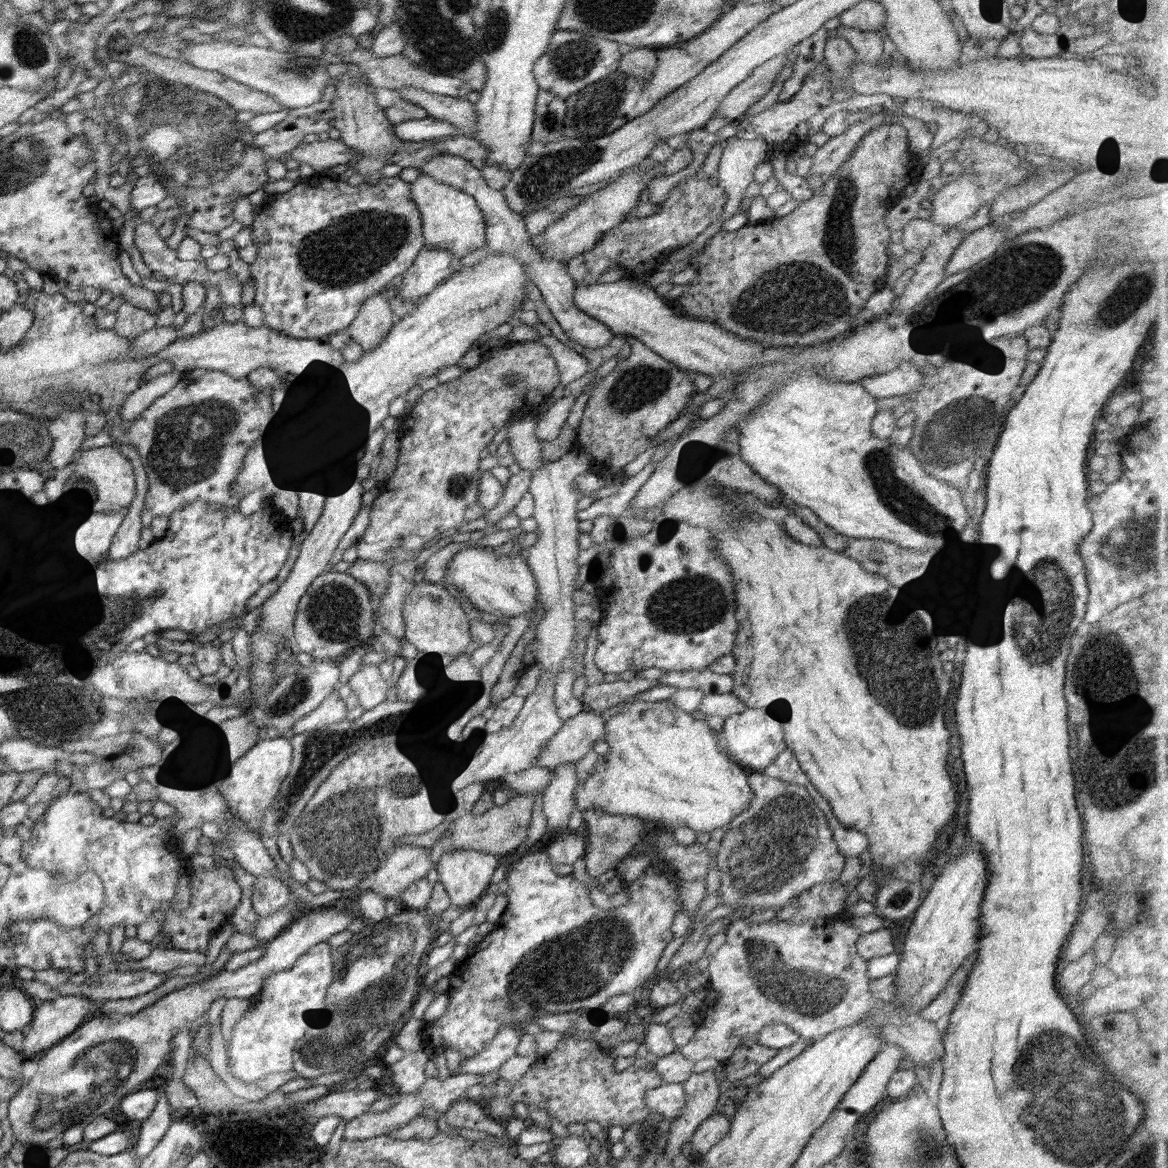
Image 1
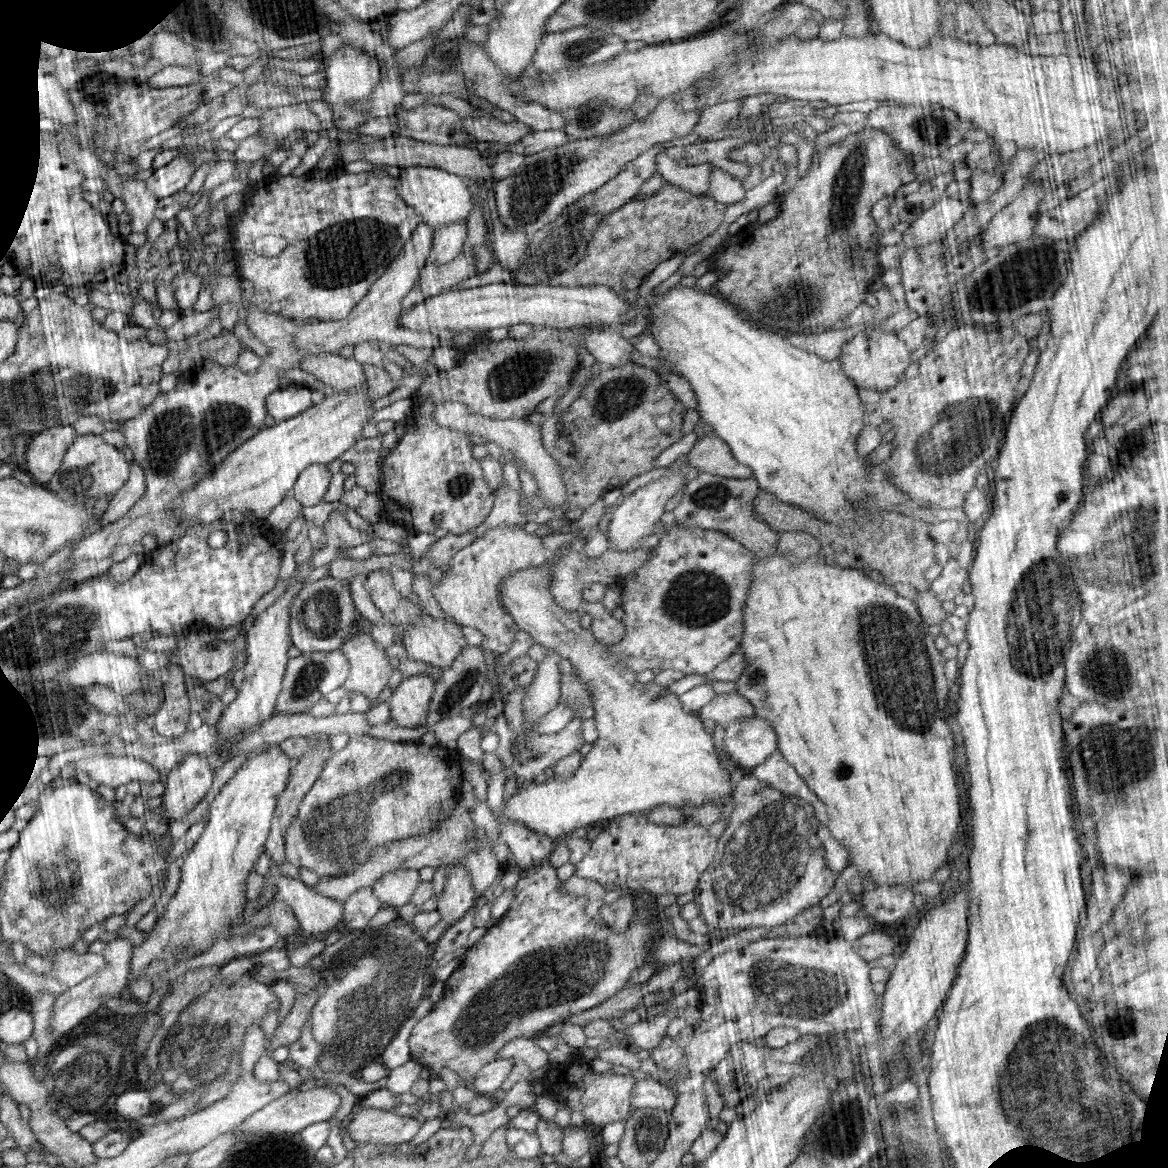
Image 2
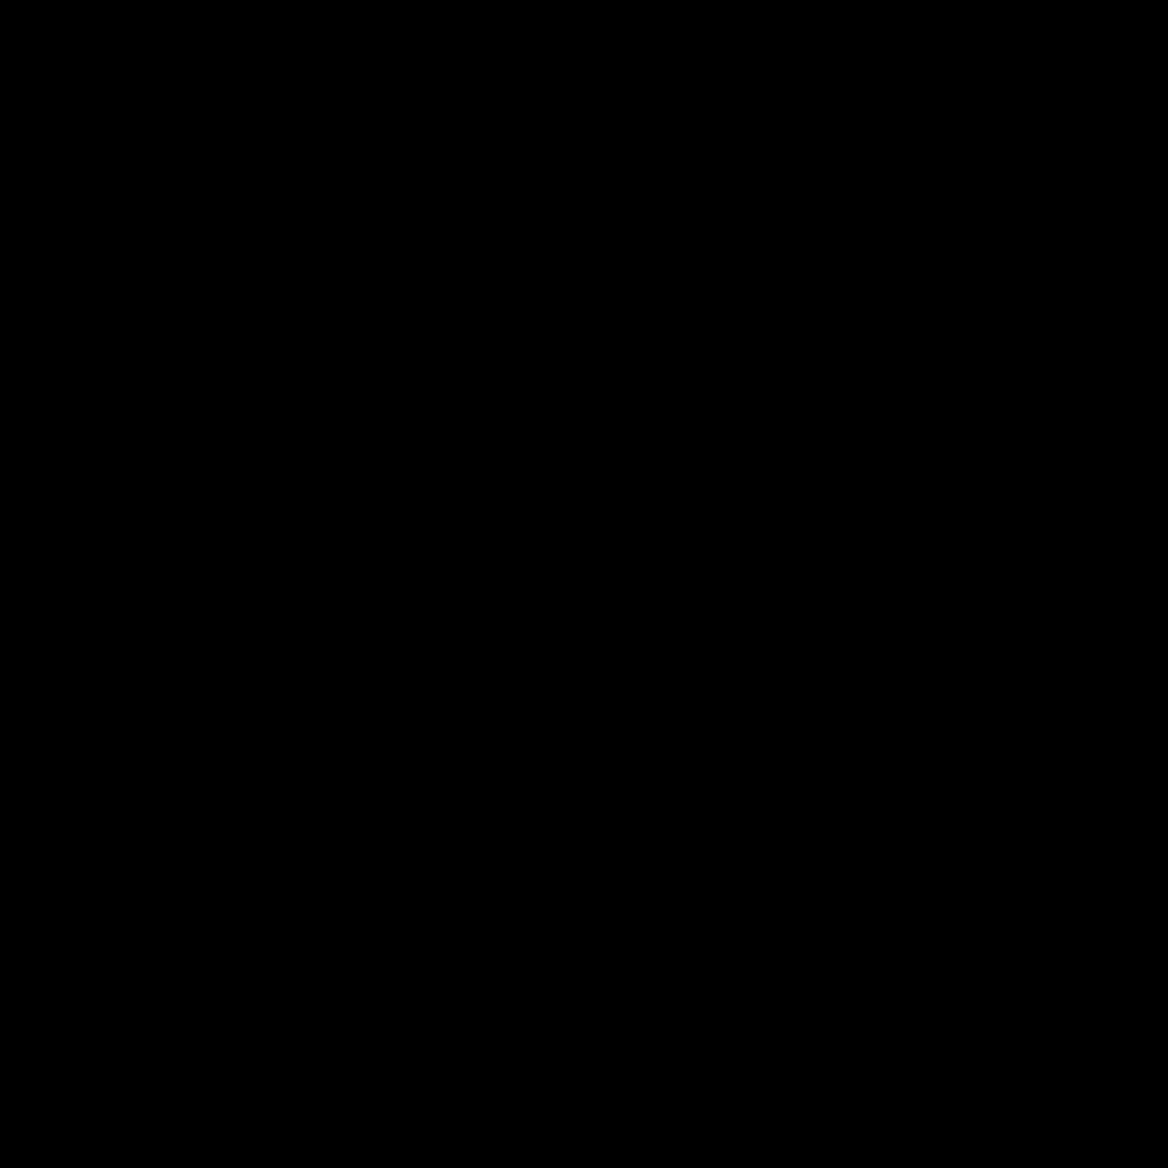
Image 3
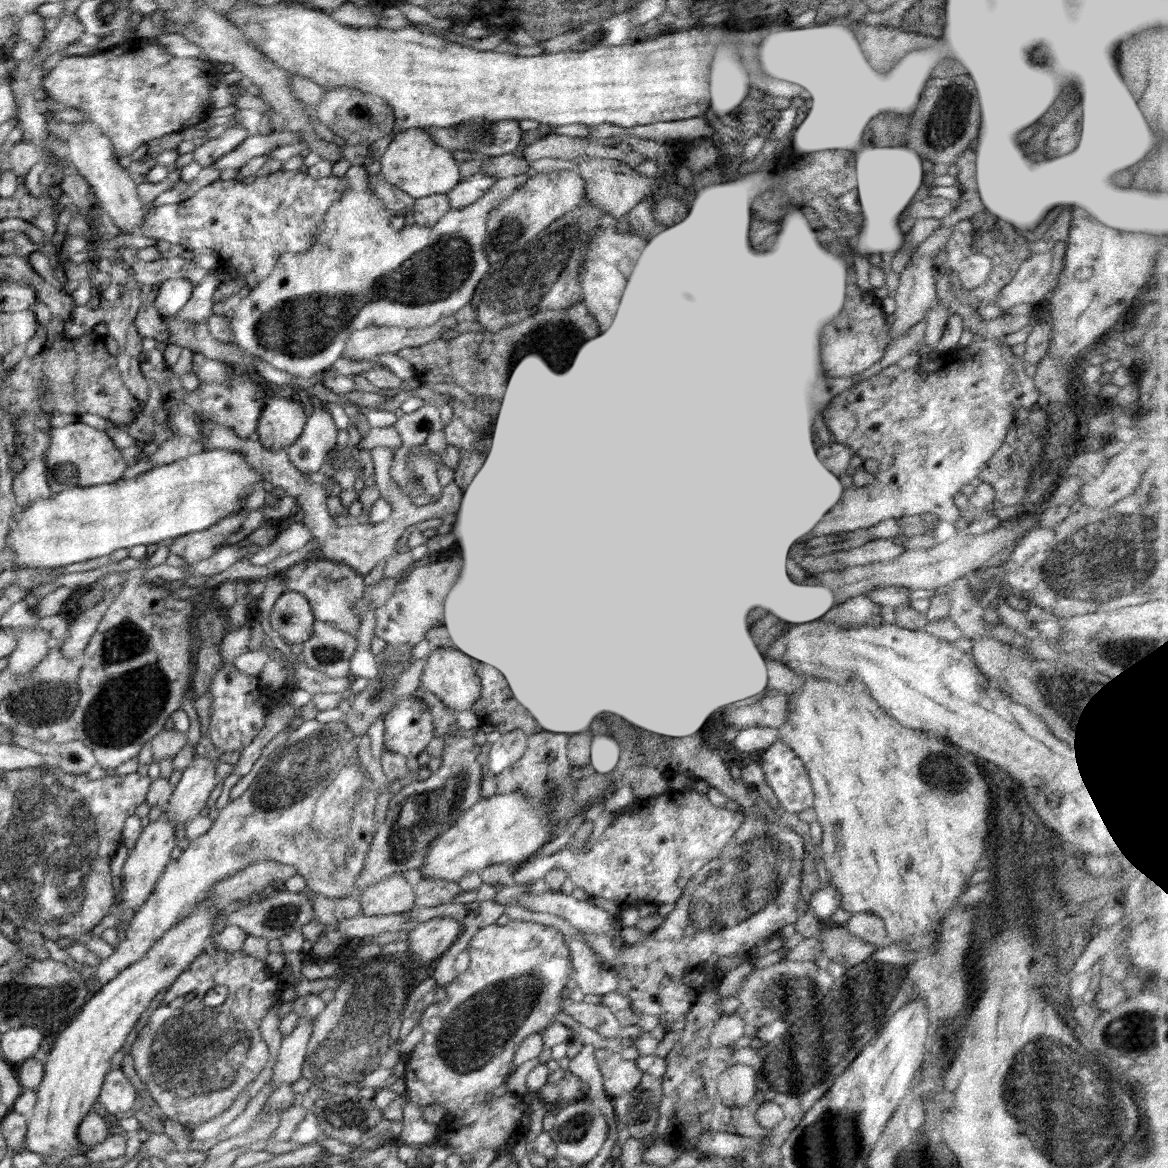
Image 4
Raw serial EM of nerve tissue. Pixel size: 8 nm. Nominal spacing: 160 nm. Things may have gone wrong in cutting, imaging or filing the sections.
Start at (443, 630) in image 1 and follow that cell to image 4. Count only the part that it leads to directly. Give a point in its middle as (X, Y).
(451, 675)

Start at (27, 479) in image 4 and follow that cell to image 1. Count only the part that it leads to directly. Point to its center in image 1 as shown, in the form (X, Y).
(67, 435)

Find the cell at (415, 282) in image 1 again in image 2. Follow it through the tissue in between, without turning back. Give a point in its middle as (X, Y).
(448, 242)

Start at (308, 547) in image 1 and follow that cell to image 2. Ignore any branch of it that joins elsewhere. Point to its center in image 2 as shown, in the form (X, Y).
(268, 641)

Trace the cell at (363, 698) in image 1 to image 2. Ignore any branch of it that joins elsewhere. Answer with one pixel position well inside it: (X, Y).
(370, 667)

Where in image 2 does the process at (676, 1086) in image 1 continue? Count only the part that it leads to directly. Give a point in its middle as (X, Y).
(647, 1094)

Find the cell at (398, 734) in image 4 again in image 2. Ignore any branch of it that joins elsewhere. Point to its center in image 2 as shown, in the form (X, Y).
(409, 705)

